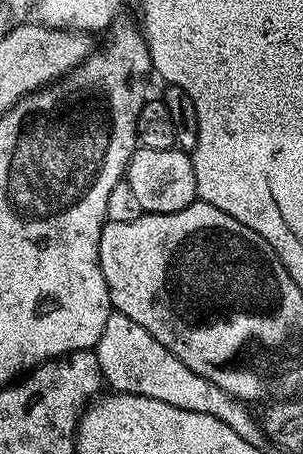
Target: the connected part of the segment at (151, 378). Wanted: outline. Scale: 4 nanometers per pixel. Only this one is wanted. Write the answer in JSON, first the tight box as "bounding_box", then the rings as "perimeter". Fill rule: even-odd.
{"bounding_box":[96,313,249,437],"perimeter":[[[111,313],[107,317],[107,325],[103,325],[103,337],[99,337],[96,345],[97,360],[101,366],[104,382],[109,383],[114,392],[126,391],[143,397],[155,397],[159,401],[167,401],[181,409],[191,409],[199,413],[216,415],[225,420],[242,437],[248,436],[249,419],[245,416],[246,404],[234,399],[219,385],[207,381],[199,373],[195,373],[175,353],[171,353],[147,329],[135,325],[131,317],[120,313]]]}

